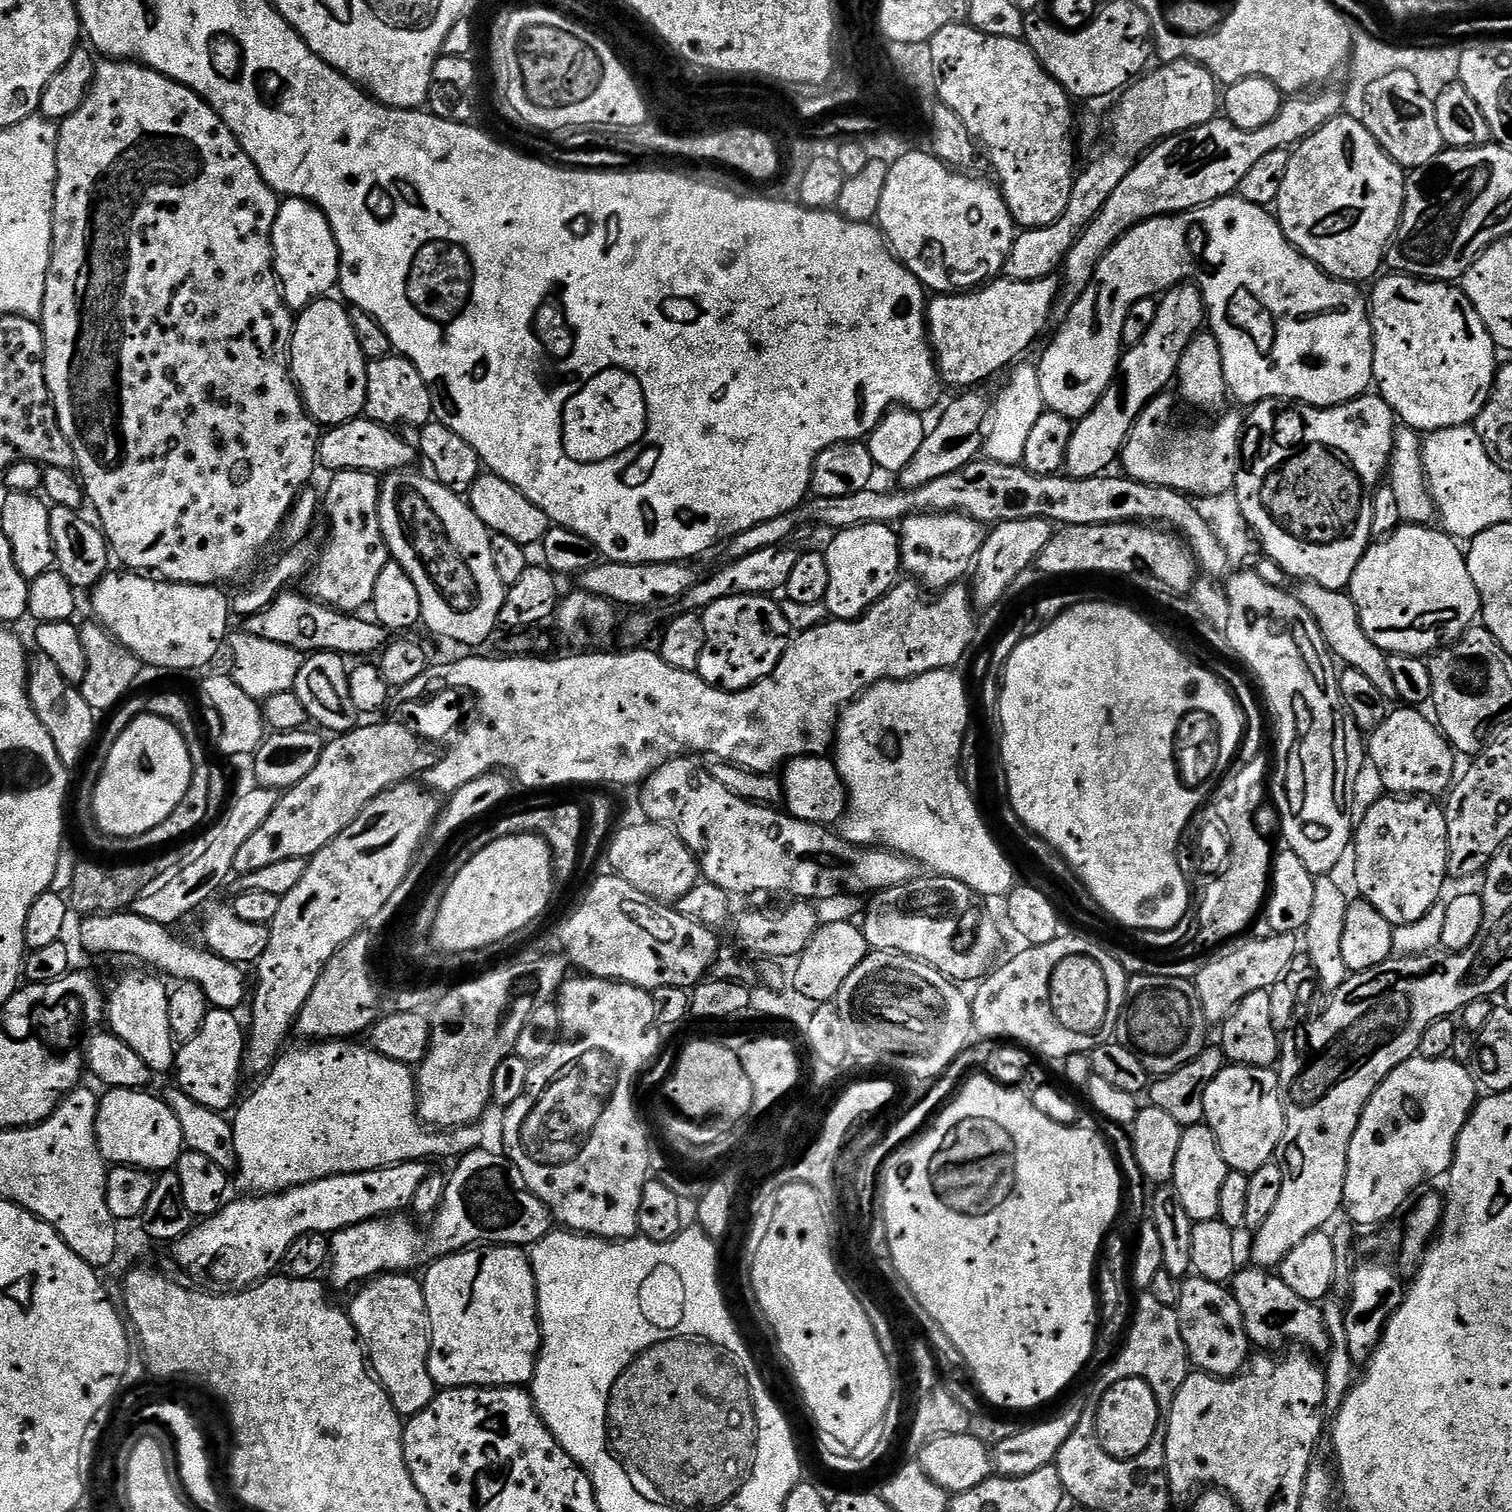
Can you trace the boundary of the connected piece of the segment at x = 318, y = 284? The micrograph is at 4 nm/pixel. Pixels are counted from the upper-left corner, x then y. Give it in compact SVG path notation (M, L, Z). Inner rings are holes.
M288 198L281 203L272 231L272 263L276 265L276 278L280 282L284 300L293 310L309 308L314 301L327 297L331 288L333 291L337 287L340 278L340 251L334 238L332 223L309 200Z

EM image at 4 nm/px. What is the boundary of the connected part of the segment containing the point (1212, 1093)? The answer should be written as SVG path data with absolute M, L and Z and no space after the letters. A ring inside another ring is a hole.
M1245 1064L1225 1066L1206 1086L1206 1106L1204 1107L1204 1123L1218 1138L1218 1150L1222 1150L1222 1158L1226 1166L1233 1172L1257 1172L1262 1166L1273 1163L1275 1154L1284 1142L1284 1103L1280 1097L1280 1078L1272 1068L1255 1068Z

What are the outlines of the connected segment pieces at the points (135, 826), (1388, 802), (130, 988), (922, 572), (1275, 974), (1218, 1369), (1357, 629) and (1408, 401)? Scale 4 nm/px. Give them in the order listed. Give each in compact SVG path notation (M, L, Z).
M139 714L127 721L124 728L115 737L112 749L104 760L104 769L100 772L100 781L96 784L96 793L92 796L94 823L106 836L137 836L154 830L158 822L170 818L174 806L182 802L186 790L192 781L192 763L190 750L186 750L186 741L169 720L157 716Z
M1388 794L1377 804L1368 808L1364 817L1359 817L1354 828L1354 856L1356 852L1356 888L1359 895L1386 922L1394 926L1406 926L1410 922L1418 922L1441 903L1440 891L1444 888L1444 880L1449 879L1448 874L1448 831L1444 808L1435 799L1423 796L1409 796L1401 798L1395 794Z
M143 971L126 973L113 986L112 993L107 993L106 1024L112 1033L126 1042L126 1046L130 1046L130 1050L134 1050L134 1054L138 1054L138 1058L142 1058L142 1062L146 1062L149 1073L171 1073L176 1066L178 1045L170 1030L170 988L163 984L159 975Z
M918 512L904 517L898 535L903 571L909 572L912 575L909 577L915 578L925 589L943 590L961 583L963 576L973 571L976 555L984 545L986 528L963 512Z
M1293 933L1245 935L1231 941L1233 952L1216 956L1204 963L1194 981L1198 1002L1202 1002L1202 1014L1209 1025L1219 1026L1242 1002L1254 994L1254 990L1271 990L1279 980L1289 975L1288 967L1296 960L1296 940Z
M1195 1274L1189 1275L1180 1284L1180 1303L1175 1309L1180 1316L1182 1342L1186 1342L1193 1369L1221 1378L1238 1376L1245 1371L1254 1345L1246 1334L1242 1310L1225 1285L1215 1284Z
M1300 582L1295 586L1297 588L1294 588L1294 595L1298 598L1298 602L1302 602L1302 606L1306 606L1306 610L1310 610L1333 657L1341 665L1358 670L1358 674L1366 674L1366 678L1370 678L1370 682L1374 682L1374 686L1378 686L1382 694L1386 694L1389 698L1395 697L1394 678L1390 675L1388 665L1389 653L1383 652L1381 648L1374 646L1374 642L1370 642L1370 638L1366 638L1366 630L1362 630L1358 610L1347 591L1331 592L1326 590L1326 586L1307 582Z
M1407 274L1387 275L1381 275L1371 285L1372 296L1370 292L1372 379L1375 391L1392 407L1399 423L1415 432L1427 434L1463 424L1471 425L1486 406L1494 386L1498 349L1492 335L1486 330L1463 287Z

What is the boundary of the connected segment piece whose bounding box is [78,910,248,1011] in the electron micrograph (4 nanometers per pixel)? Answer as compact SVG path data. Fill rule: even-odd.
M131 910L87 916L80 923L80 944L90 954L134 956L146 962L147 967L163 975L168 974L174 978L173 981L192 981L201 986L211 1007L235 1011L247 999L245 971L239 965L226 962L207 948L200 950L176 938L165 924L142 918Z

